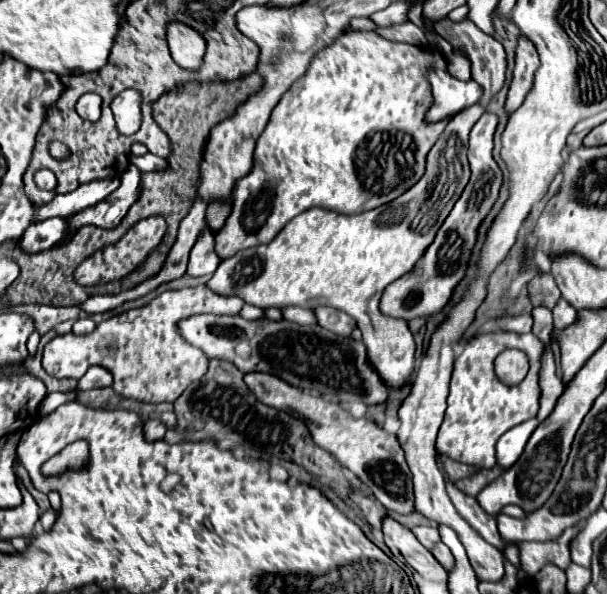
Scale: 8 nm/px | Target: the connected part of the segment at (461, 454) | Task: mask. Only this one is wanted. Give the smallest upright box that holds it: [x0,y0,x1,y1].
[436,330,542,468]

